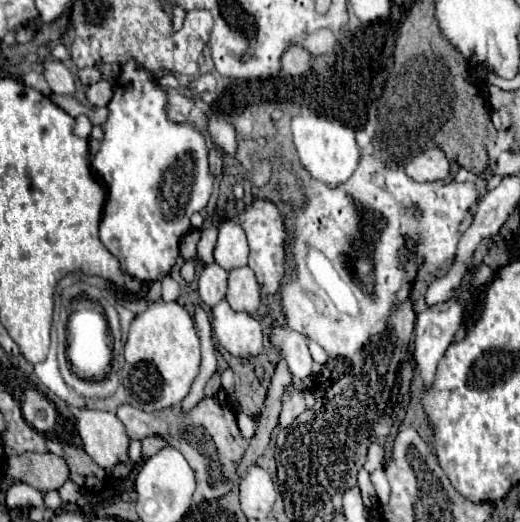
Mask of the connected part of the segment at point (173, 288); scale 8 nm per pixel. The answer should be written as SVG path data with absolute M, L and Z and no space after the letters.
M171 276L163 278L163 292L161 292L161 296L163 296L165 302L177 300L177 296L179 296L179 284Z

